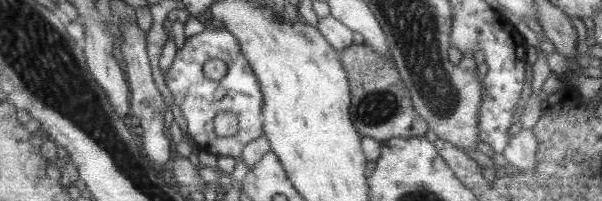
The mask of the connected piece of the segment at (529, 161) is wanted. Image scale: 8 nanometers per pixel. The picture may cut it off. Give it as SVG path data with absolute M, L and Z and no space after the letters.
M529 128L517 132L501 155L506 159L508 167L515 172L531 171L536 167L536 149L538 149L538 139Z

